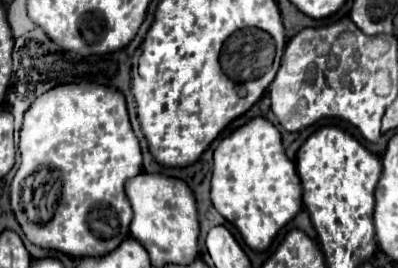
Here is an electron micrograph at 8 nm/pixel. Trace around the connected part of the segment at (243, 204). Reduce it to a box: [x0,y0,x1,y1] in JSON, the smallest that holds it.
[212,117,302,251]

